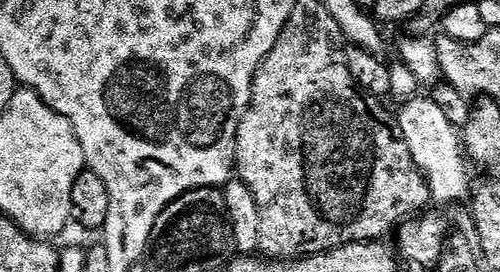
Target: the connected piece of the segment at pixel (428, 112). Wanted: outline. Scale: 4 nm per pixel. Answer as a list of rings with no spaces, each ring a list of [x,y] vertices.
[[[429,95],[418,96],[415,100],[408,101],[399,110],[398,116],[396,112],[396,122],[400,126],[402,137],[412,154],[414,164],[426,178],[431,197],[435,201],[439,200],[439,205],[442,206],[462,202],[465,196],[467,199],[472,192],[472,183],[470,184],[470,176],[466,173],[468,164],[460,147],[460,132],[451,122],[448,122],[447,115],[440,106]]]

